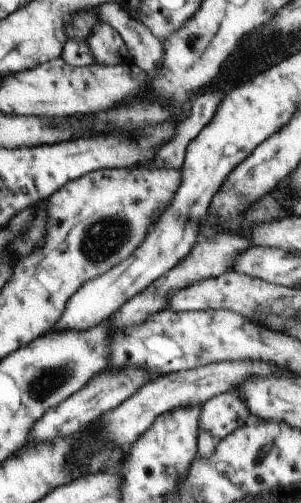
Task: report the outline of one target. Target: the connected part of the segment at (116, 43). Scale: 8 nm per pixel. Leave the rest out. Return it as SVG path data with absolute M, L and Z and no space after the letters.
M99 22L92 28L86 41L94 64L114 66L127 60L127 50L120 35L106 23Z

